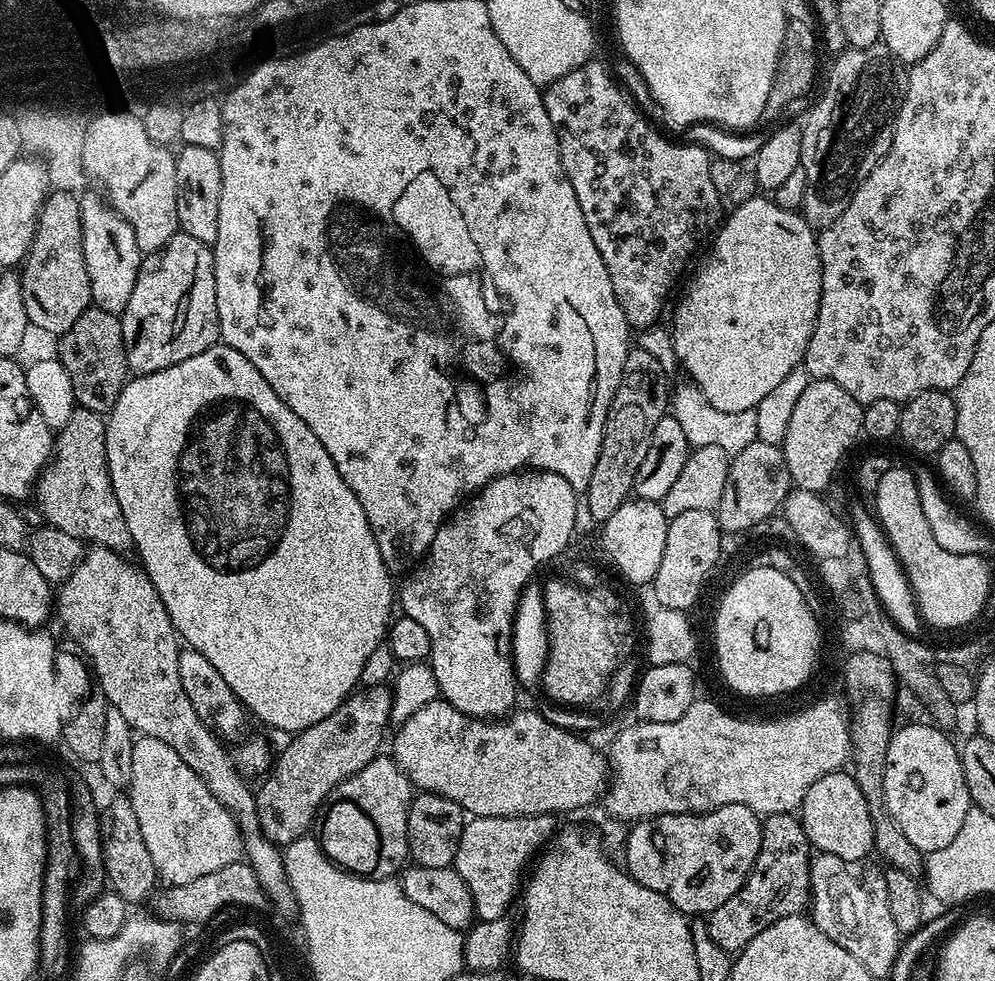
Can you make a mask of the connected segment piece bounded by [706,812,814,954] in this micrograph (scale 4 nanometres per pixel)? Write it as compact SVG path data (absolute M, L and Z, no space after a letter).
M779 812L763 817L760 829L762 846L758 850L758 858L754 858L754 866L746 882L734 898L726 898L718 910L706 916L711 941L729 954L738 954L750 938L758 938L766 926L782 918L801 915L810 904L814 849L808 843L808 835L799 815Z

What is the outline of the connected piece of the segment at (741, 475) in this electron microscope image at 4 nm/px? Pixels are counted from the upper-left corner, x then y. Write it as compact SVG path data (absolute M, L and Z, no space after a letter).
M756 439L746 450L731 457L722 502L714 509L716 521L725 533L751 533L759 523L775 517L783 509L784 500L793 487L783 447Z

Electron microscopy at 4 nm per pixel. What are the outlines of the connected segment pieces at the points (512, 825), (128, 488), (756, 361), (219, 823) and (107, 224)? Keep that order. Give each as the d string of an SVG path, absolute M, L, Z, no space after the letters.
M555 815L474 816L465 823L454 867L460 881L468 888L473 913L480 920L498 920L505 915L504 911L511 906L512 899L515 896L517 899L518 885L526 869L552 839L558 827L556 820Z
M223 342L210 345L206 350L202 350L202 354L194 354L194 358L186 358L186 362L178 362L178 366L170 366L166 370L158 370L154 374L145 376L133 375L125 383L122 394L118 394L118 402L114 402L112 411L107 413L104 429L106 430L106 462L110 470L110 482L114 486L114 494L118 494L118 506L122 506L122 518L126 518L128 535L135 555L140 555L138 560L142 565L142 571L147 574L152 585L158 590L158 594L170 614L172 625L176 627L177 637L187 647L205 655L207 661L218 670L218 673L222 674L223 680L237 695L247 711L253 717L256 715L268 728L277 728L295 734L314 726L314 722L322 722L322 718L326 718L326 714L334 714L334 710L338 710L338 706L342 706L345 698L357 691L362 665L365 664L366 657L374 650L374 646L385 643L388 626L394 616L394 611L392 612L392 604L394 608L394 588L392 592L394 576L388 571L386 562L382 562L382 550L378 550L378 542L366 522L366 510L362 510L362 502L358 502L354 490L350 490L350 486L346 486L342 474L338 474L338 466L334 466L334 458L330 458L330 454L326 454L326 446L322 446L322 442L318 442L318 438L314 438L314 430L310 430L310 426L306 426L306 422L302 422L302 418L298 418L298 414L294 414L294 410L290 410L290 406L286 406L286 402L282 402L282 398L278 398L278 394L274 394L270 382L266 382L266 378L262 378L262 374L258 374L258 370L246 357L238 354L238 350L234 350L229 344Z
M760 194L752 200L735 205L731 210L733 212L729 216L727 213L726 219L719 225L718 231L711 241L711 243L713 242L712 253L705 258L696 280L689 282L688 289L685 290L684 297L681 298L680 305L676 308L676 317L672 320L672 348L676 351L681 366L688 371L687 379L696 384L698 390L702 390L702 394L710 402L710 406L714 406L714 410L741 412L751 408L756 409L758 402L762 402L762 398L766 398L766 394L770 394L770 390L774 390L774 386L778 386L778 382L782 382L782 378L786 378L786 374L790 374L790 370L803 365L806 346L814 334L814 326L820 309L822 270L820 269L817 233L804 221L804 217L799 211L791 208L779 208L775 199L765 198Z
M140 736L135 741L126 795L134 806L146 850L150 850L150 858L154 858L156 875L165 885L194 882L194 878L202 878L202 874L214 874L214 870L222 870L222 866L230 866L241 859L244 842L230 810L210 794L206 782L202 782L202 778L198 778L198 774L190 770L170 746L166 746L166 742L158 742L158 738L149 736Z
M99 191L96 192L80 196L86 274L90 274L92 304L107 312L120 314L123 313L126 302L130 302L130 294L134 294L134 282L138 278L142 253L130 222L118 215Z

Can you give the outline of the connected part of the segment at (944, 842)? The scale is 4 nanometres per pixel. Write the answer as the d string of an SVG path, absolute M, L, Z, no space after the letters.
M931 722L908 724L905 728L897 727L889 738L889 748L885 758L885 796L886 806L893 815L902 833L917 847L920 853L927 854L948 846L958 835L962 822L966 819L969 808L973 807L968 797L966 778L962 770L959 747L947 731L936 727Z

